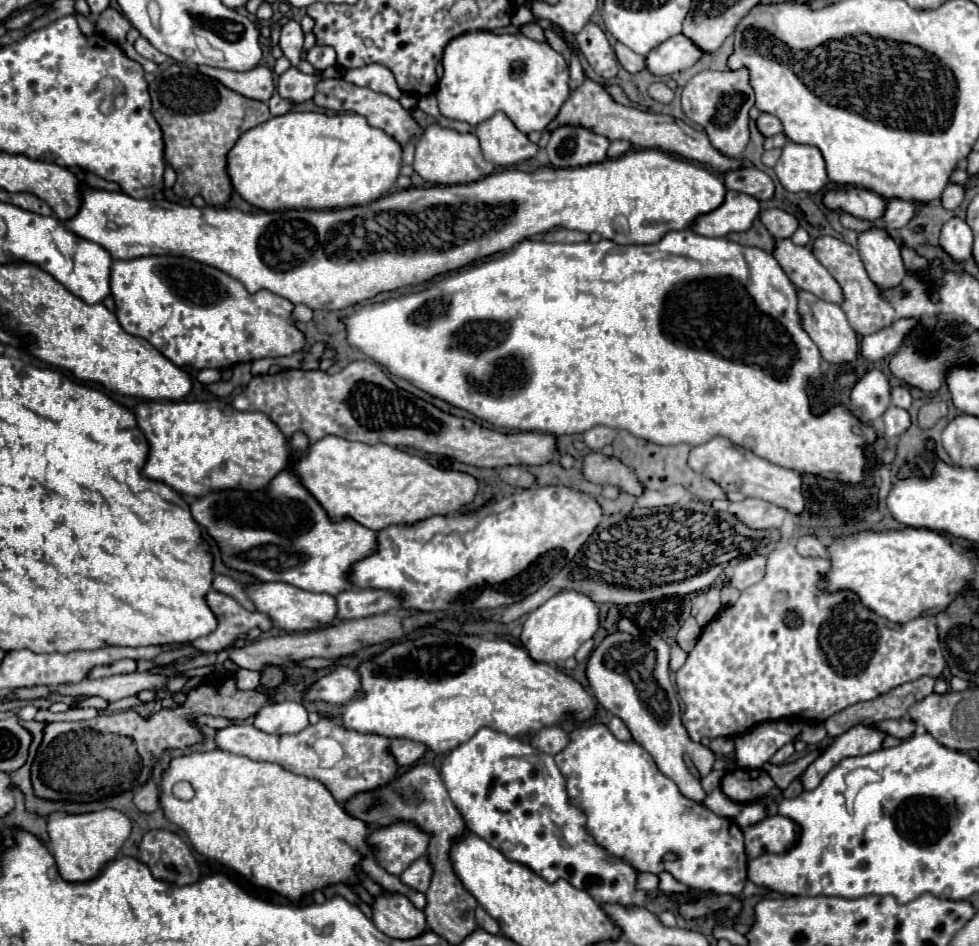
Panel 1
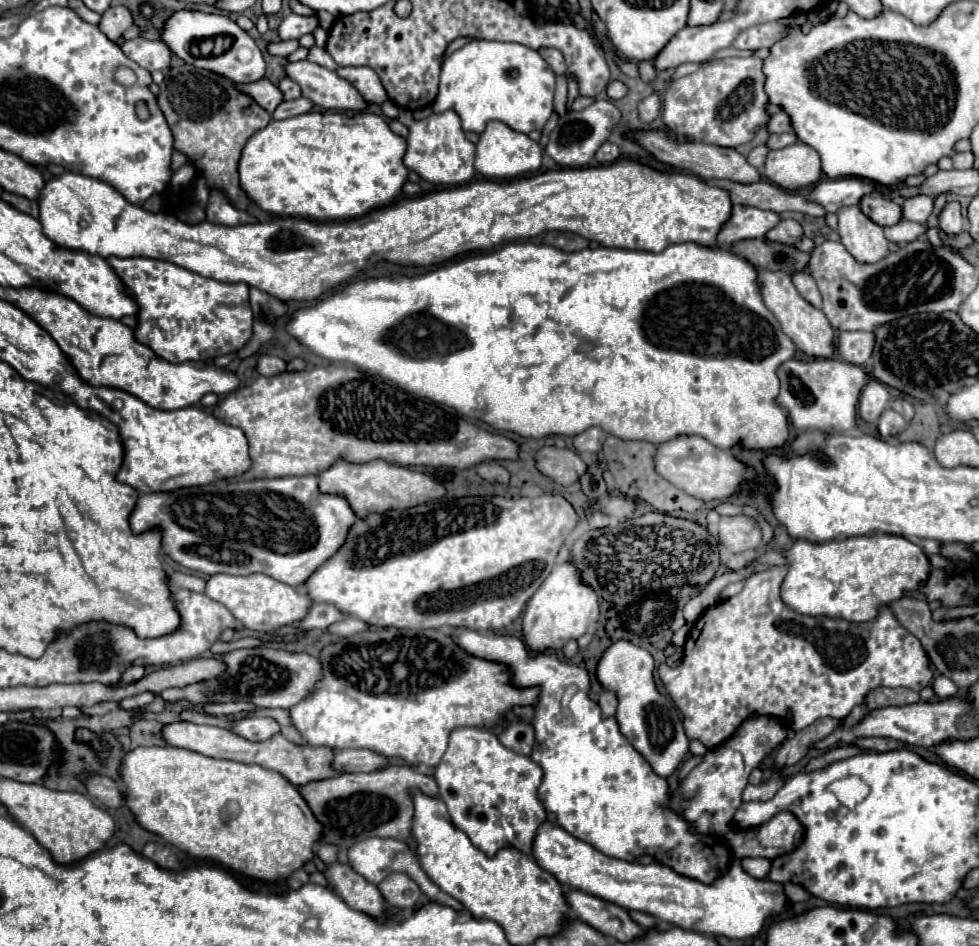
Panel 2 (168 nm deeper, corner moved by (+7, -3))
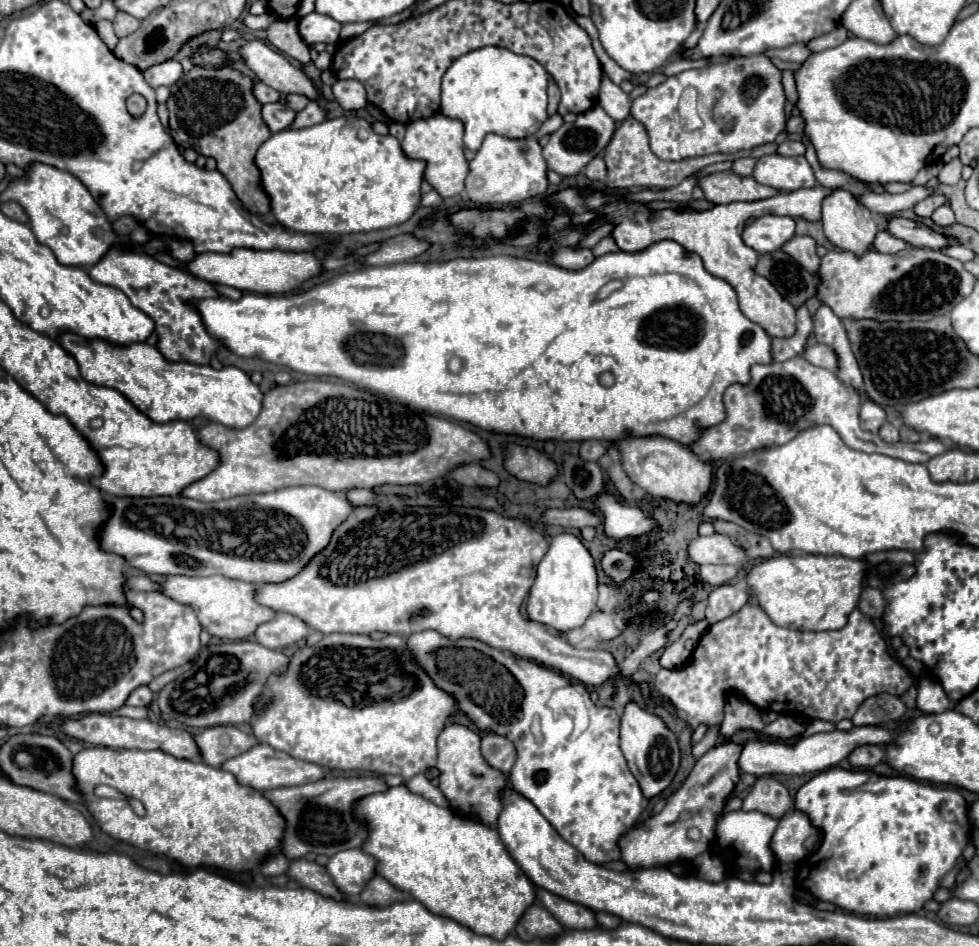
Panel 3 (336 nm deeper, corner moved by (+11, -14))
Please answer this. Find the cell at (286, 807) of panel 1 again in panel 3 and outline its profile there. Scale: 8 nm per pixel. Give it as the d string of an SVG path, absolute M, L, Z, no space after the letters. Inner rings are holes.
M86 746L72 758L72 774L76 782L76 790L86 802L90 814L94 816L96 824L108 836L128 842L136 848L164 854L184 866L200 868L212 866L222 868L228 872L242 872L256 868L268 852L276 852L276 840L280 840L280 828L284 828L284 820L276 816L276 808L264 800L262 792L242 786L230 772L222 768L212 768L204 762L192 762L174 758L162 750L114 750L114 748L100 748L100 746ZM96 784L108 784L120 790L126 796L134 796L144 804L146 814L138 816L130 808L126 800L110 800L98 798L92 794Z

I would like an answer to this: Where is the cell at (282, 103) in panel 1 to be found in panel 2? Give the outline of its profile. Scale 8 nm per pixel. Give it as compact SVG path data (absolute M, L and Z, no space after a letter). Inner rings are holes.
M300 97L300 99L294 99L294 101L282 101L274 113L272 113L272 119L288 119L288 117L296 117L296 115L302 115L302 113L308 113L312 107L312 101L308 101L306 97Z

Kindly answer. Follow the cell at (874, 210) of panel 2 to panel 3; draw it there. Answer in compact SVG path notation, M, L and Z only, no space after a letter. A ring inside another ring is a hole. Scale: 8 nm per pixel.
M892 218L888 222L888 230L890 234L894 234L896 238L912 244L912 246L920 246L920 248L932 248L932 250L942 250L946 246L958 244L958 240L934 232L930 230L926 224L918 222L918 220L906 220L906 218Z

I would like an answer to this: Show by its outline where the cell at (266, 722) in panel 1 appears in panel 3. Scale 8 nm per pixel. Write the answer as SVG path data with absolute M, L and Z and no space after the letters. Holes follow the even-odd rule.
M236 726L206 728L204 732L194 734L194 742L198 746L200 760L210 766L220 766L224 764L224 760L238 756L240 752L246 752L248 748L256 746L252 734L246 734Z

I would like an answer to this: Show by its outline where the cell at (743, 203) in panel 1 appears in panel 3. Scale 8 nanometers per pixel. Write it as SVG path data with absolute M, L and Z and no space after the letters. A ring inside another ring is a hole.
M766 214L744 228L744 242L758 254L770 254L796 234L796 220L790 216Z

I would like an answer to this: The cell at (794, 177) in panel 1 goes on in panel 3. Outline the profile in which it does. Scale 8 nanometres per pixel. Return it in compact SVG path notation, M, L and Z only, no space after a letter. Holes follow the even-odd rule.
M780 154L762 156L756 162L752 176L760 184L772 186L782 192L812 188L816 184L814 172L804 156L794 156L794 158L780 156Z

